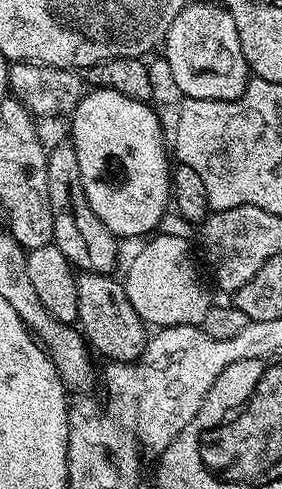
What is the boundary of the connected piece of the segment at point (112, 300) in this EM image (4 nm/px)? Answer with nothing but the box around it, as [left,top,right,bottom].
[77,273,150,362]

